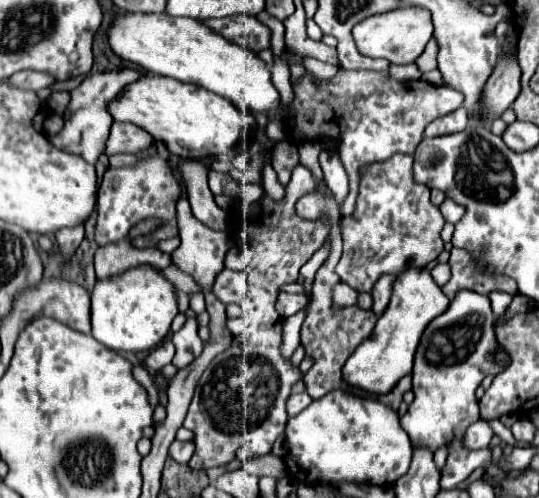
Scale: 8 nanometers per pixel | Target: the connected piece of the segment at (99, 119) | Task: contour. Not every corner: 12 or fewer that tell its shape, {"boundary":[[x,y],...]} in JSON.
{"boundary":[[131,67],[91,73],[71,91],[65,125],[47,135],[55,147],[95,165],[105,151],[105,111]]}

